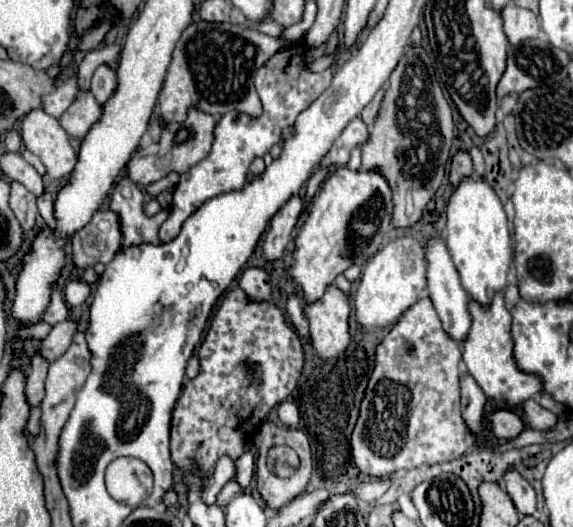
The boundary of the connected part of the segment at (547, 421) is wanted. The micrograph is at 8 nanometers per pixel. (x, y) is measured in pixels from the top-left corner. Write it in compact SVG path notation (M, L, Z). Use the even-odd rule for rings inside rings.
M527 400L523 404L523 418L533 430L549 430L557 424L557 414L541 408L537 400Z

